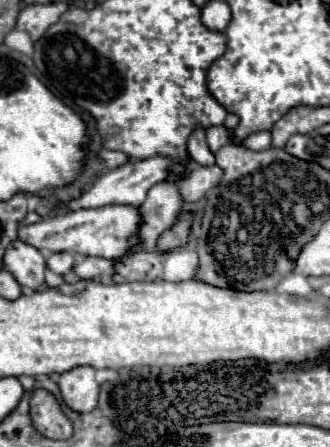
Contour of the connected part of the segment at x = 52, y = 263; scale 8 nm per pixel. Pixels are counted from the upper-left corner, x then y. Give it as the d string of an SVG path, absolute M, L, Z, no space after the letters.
M52 253L52 255L46 259L48 269L54 271L54 273L62 273L62 275L68 273L68 271L72 271L74 263L76 263L76 259L74 259L72 253Z

